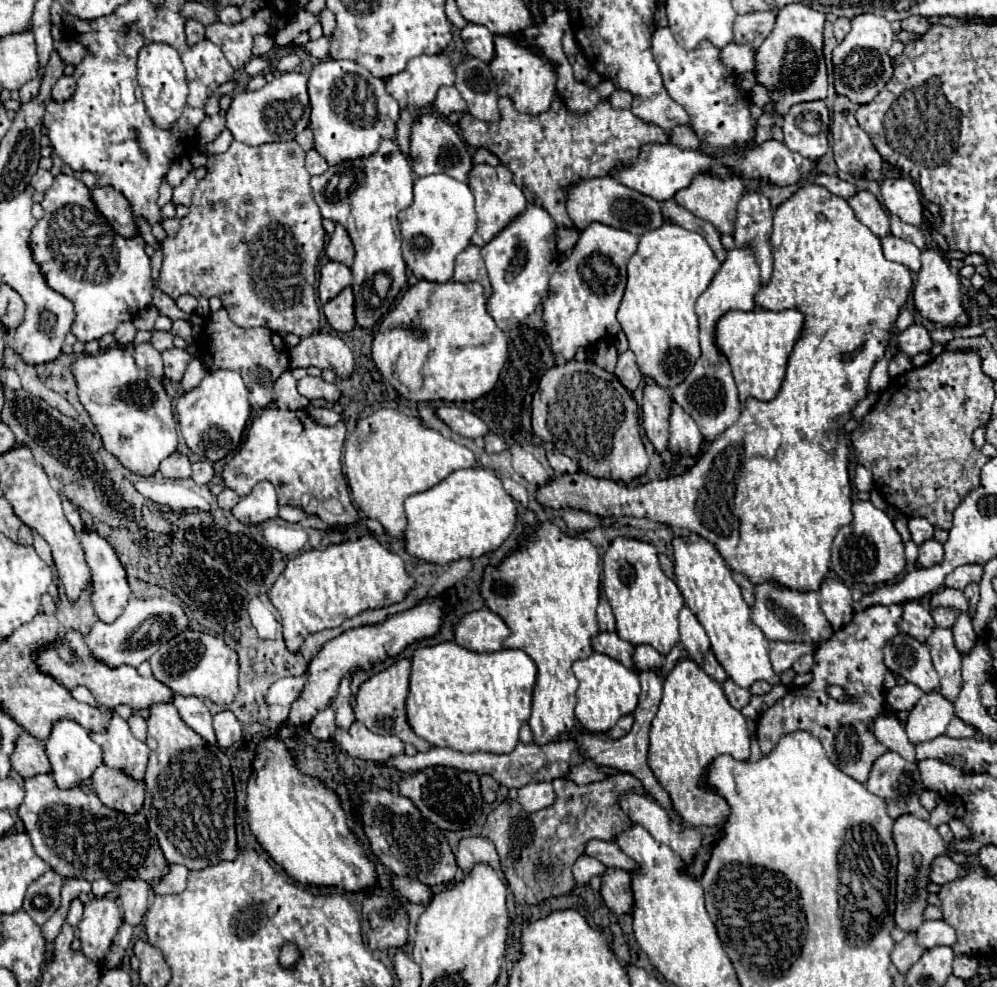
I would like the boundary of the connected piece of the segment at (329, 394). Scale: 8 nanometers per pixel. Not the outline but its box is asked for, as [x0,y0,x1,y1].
[298,375,342,403]

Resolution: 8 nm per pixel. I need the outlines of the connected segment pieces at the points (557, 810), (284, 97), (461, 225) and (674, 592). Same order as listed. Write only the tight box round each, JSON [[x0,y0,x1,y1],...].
[[482,773,644,905],[226,71,310,145],[398,173,476,283],[602,537,684,653]]

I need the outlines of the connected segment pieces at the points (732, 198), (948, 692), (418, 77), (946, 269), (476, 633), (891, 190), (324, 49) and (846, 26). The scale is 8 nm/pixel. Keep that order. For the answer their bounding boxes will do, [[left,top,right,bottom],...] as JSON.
[[674,173,744,235],[926,629,962,701],[386,53,456,107],[914,247,970,325],[452,607,510,653],[880,179,924,227],[304,36,328,60],[834,17,850,41]]

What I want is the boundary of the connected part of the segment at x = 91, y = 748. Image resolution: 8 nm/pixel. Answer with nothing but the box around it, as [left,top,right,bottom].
[44,719,102,789]

